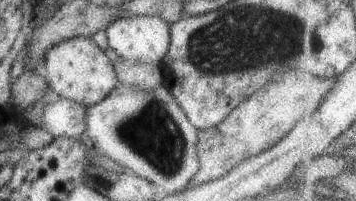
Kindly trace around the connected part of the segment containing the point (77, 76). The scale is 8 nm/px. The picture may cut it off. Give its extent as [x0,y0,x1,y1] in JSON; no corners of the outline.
[43,36,119,106]

